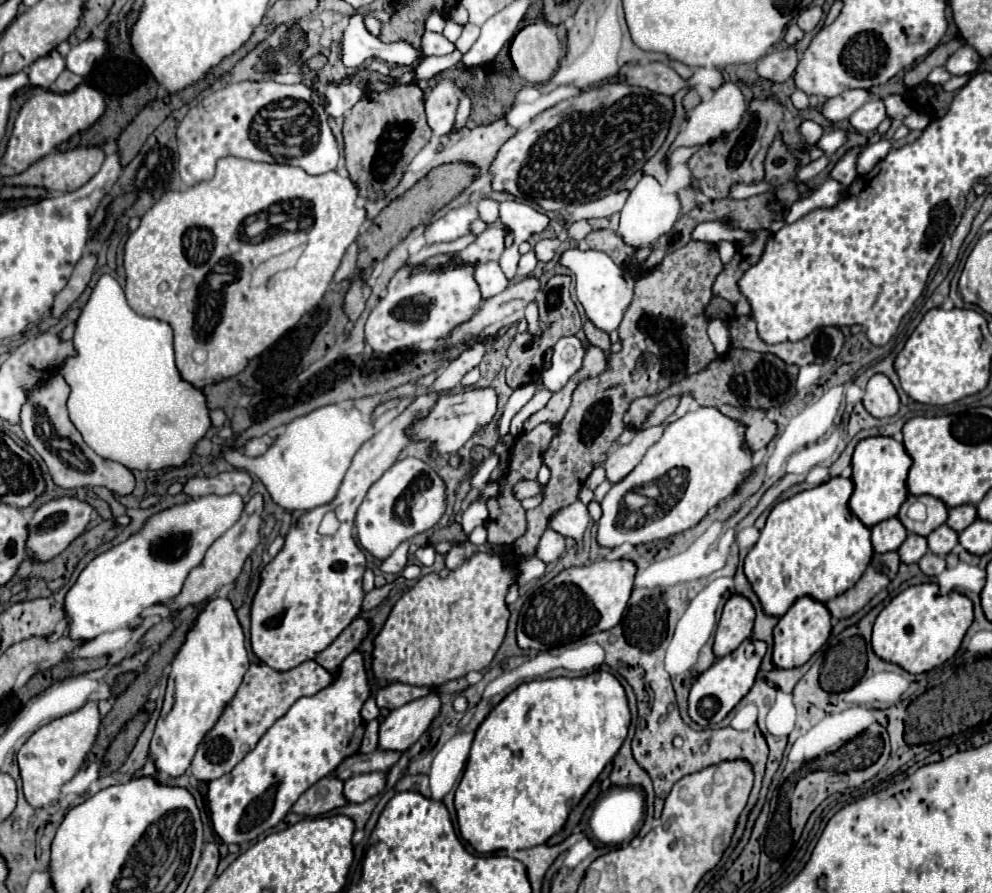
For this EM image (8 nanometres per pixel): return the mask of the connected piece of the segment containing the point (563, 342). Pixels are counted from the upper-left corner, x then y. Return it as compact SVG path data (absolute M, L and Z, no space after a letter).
M567 336L561 338L553 346L553 356L551 356L551 366L541 372L541 388L559 392L573 374L583 366L583 358L587 354L589 344L579 340L577 336Z

